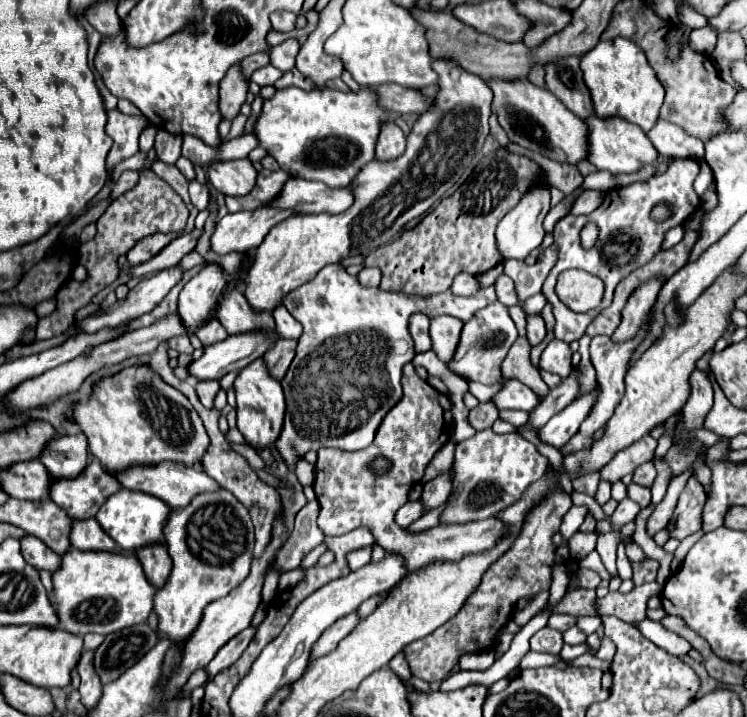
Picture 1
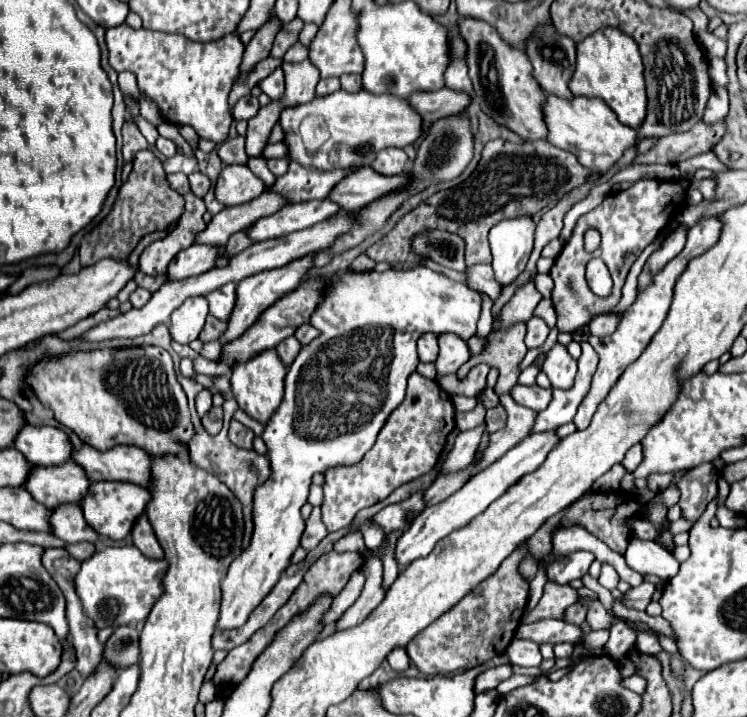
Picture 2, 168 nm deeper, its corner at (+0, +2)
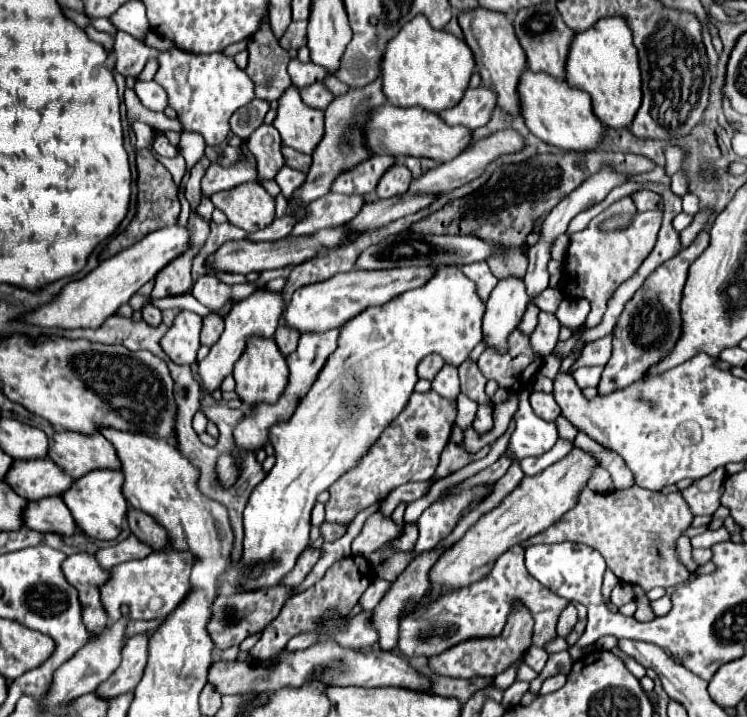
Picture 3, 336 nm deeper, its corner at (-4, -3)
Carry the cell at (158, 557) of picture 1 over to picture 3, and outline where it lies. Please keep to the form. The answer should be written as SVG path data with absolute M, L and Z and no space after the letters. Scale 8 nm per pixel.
M130 507L126 519L128 519L130 531L132 531L138 539L142 539L144 543L152 545L152 547L158 549L158 551L166 547L166 543L168 543L168 533L166 533L166 529L164 529L152 515L148 515L148 513L140 511L140 509Z

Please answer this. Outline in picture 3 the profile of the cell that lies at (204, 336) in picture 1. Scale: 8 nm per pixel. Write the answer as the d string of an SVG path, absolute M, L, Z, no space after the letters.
M208 315L208 317L204 317L204 321L202 321L202 331L200 331L200 343L212 347L212 345L218 341L222 329L224 329L224 319L222 319L222 317L218 317L218 315Z

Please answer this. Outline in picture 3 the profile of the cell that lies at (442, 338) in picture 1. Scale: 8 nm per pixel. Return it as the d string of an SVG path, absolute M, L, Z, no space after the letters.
M444 365L442 371L432 381L432 391L436 391L444 399L456 399L456 395L460 393L458 369L452 369L450 365Z

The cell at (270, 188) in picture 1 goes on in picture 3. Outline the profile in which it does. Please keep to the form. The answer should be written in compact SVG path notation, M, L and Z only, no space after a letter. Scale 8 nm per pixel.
M374 155L372 159L360 163L356 169L350 169L348 173L342 173L334 185L334 193L346 193L346 195L366 195L374 193L380 177L396 163L396 157L384 157Z

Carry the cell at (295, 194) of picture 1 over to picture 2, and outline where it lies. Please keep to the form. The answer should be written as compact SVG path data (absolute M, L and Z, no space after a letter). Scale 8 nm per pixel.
M362 166L350 172L344 180L340 180L328 194L328 200L336 202L346 212L356 212L364 204L378 200L384 192L392 192L402 188L408 182L408 174L402 172L398 176L378 174L370 166Z

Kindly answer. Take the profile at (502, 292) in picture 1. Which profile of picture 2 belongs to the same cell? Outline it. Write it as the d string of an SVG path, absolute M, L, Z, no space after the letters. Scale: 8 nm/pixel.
M476 264L472 268L466 268L466 274L468 274L468 286L472 290L480 290L480 292L488 294L492 300L500 298L502 286L494 278L494 270L490 264Z

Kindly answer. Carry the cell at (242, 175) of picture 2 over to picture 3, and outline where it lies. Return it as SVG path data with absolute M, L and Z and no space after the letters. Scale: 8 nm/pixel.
M258 181L218 191L210 199L214 207L226 213L234 227L244 229L248 235L268 227L274 221L274 199Z

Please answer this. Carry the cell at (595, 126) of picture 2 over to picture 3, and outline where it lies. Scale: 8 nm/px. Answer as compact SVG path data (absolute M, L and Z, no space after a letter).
M524 69L518 81L520 115L526 127L544 143L560 147L564 151L588 151L598 147L606 127L594 117L592 101L580 89L570 87L564 79L550 77L548 73L534 73Z

